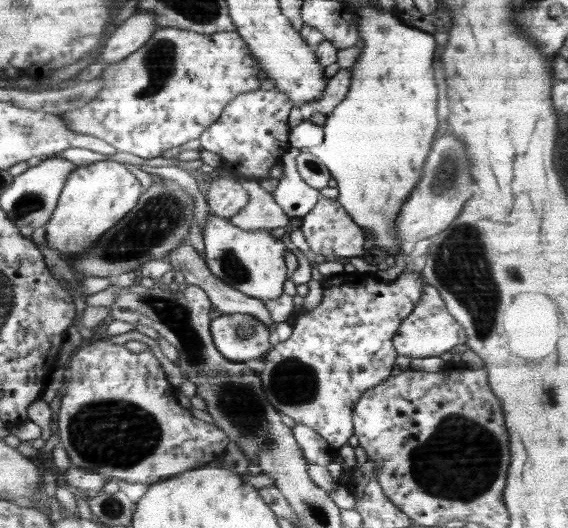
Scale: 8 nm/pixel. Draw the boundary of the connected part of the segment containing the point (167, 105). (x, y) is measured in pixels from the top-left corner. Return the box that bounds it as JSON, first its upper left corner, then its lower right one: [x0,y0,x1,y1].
[60,27,260,159]

